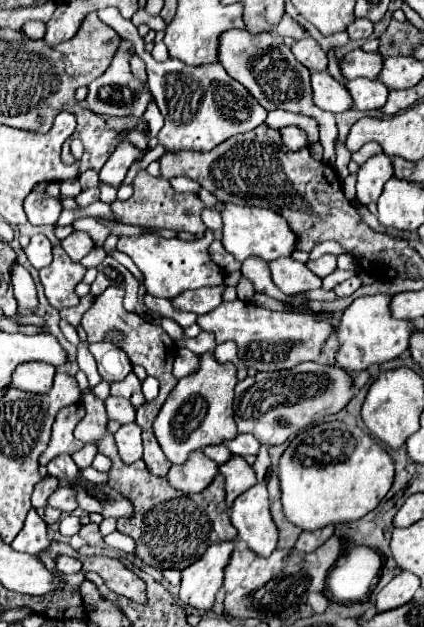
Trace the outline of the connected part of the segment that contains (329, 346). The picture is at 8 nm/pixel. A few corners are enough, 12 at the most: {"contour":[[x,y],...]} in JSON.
{"contour":[[334,331],[324,341],[322,355],[326,355],[328,365],[336,365],[334,359],[338,351],[338,337]]}

